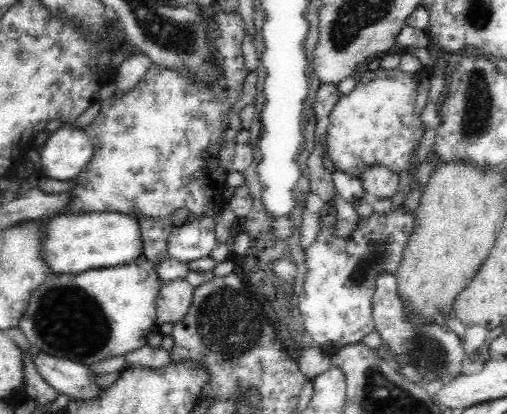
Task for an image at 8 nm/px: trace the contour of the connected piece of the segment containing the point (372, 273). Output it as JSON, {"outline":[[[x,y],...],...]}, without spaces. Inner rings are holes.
{"outline":[[[404,204],[393,206],[387,213],[374,211],[369,216],[358,216],[359,222],[349,236],[336,234],[336,220],[327,226],[320,226],[313,240],[304,243],[307,272],[299,297],[299,310],[304,320],[306,331],[312,336],[321,350],[328,355],[334,355],[341,348],[357,344],[363,336],[373,331],[372,298],[376,291],[377,278],[381,274],[396,274],[403,251],[414,231],[415,212],[407,209]]]}

